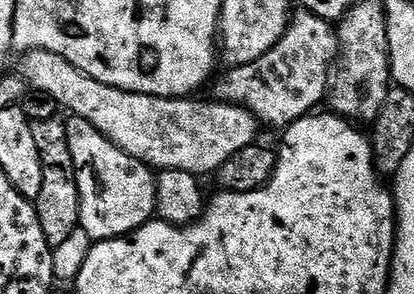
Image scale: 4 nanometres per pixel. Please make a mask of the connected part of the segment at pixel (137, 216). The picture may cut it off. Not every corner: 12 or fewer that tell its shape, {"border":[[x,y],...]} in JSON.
{"border":[[83,118],[65,120],[80,231],[128,236],[154,219],[157,181]]}

